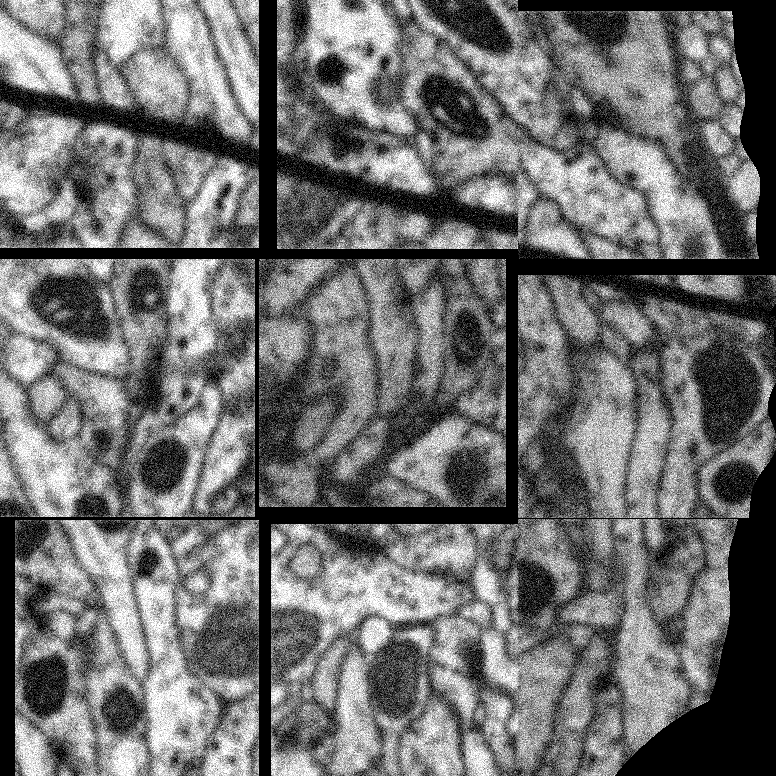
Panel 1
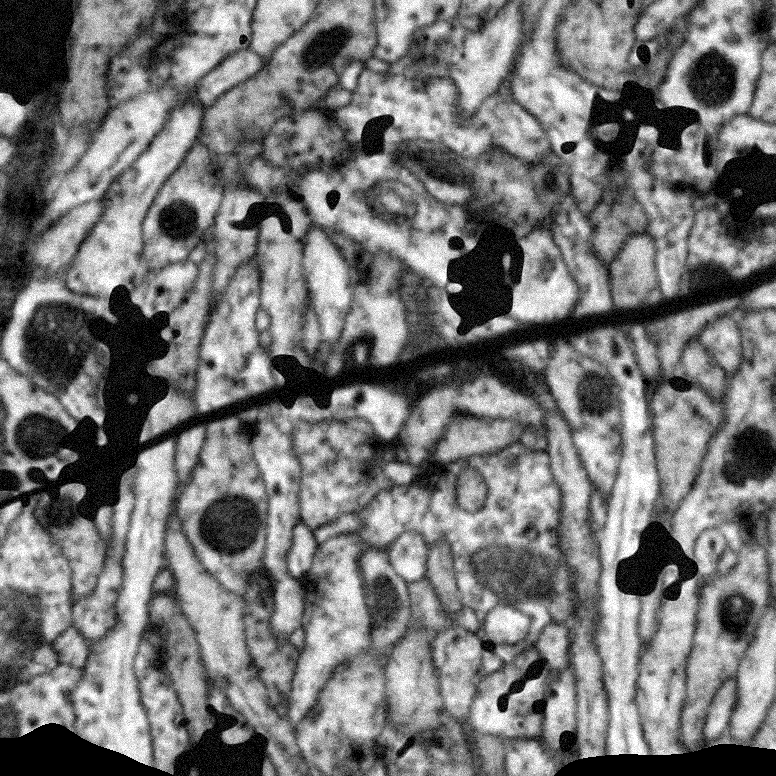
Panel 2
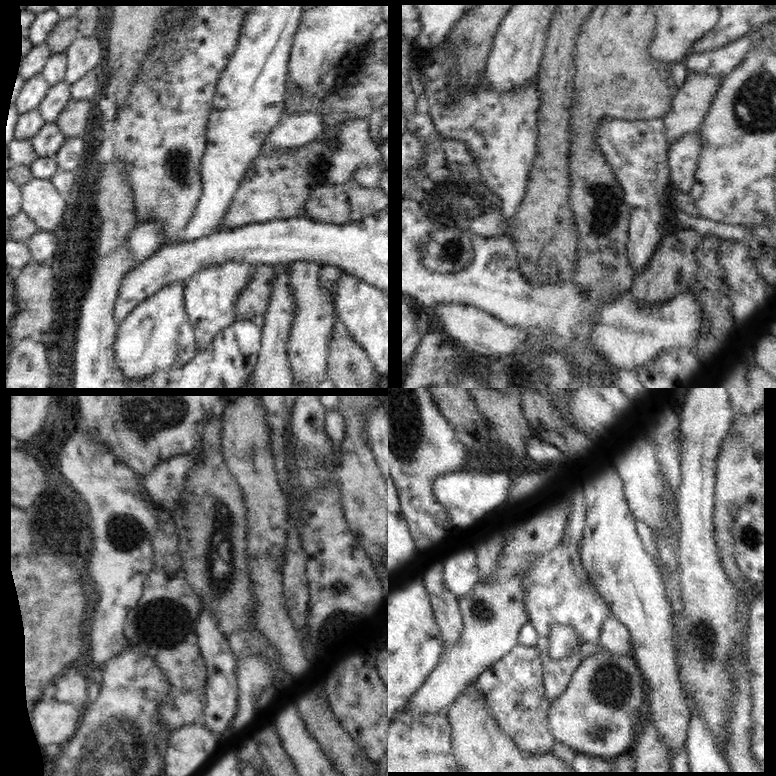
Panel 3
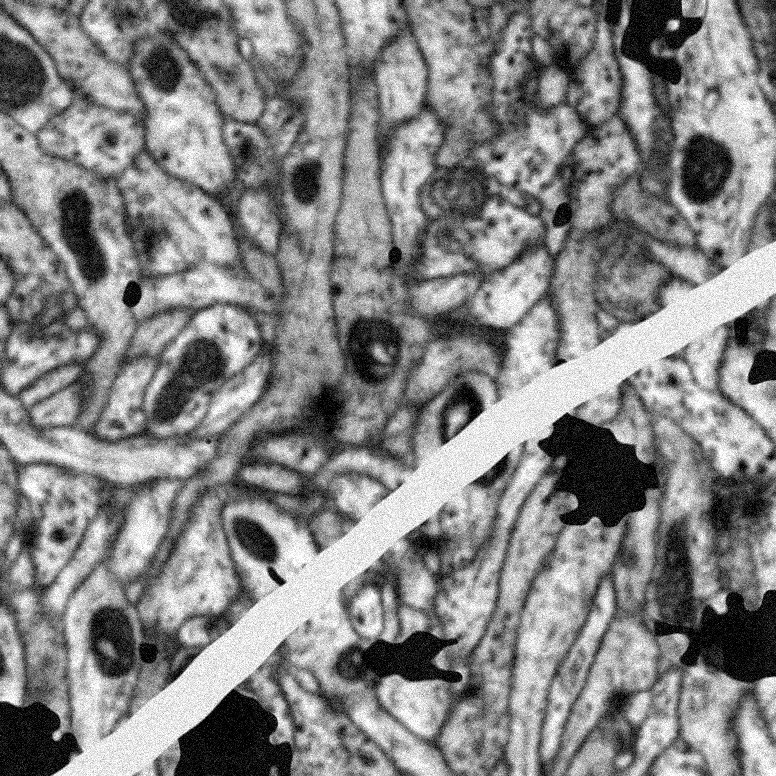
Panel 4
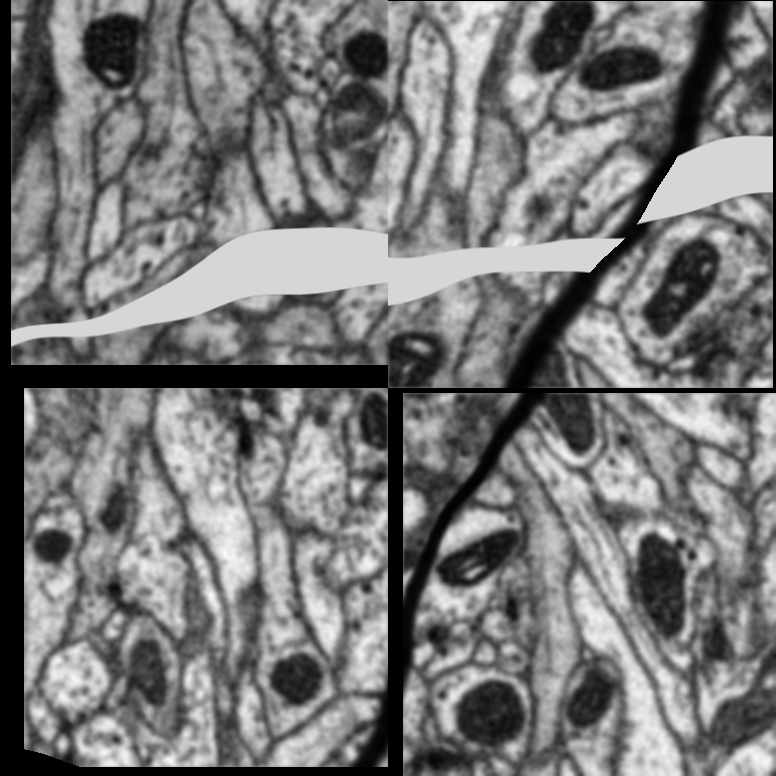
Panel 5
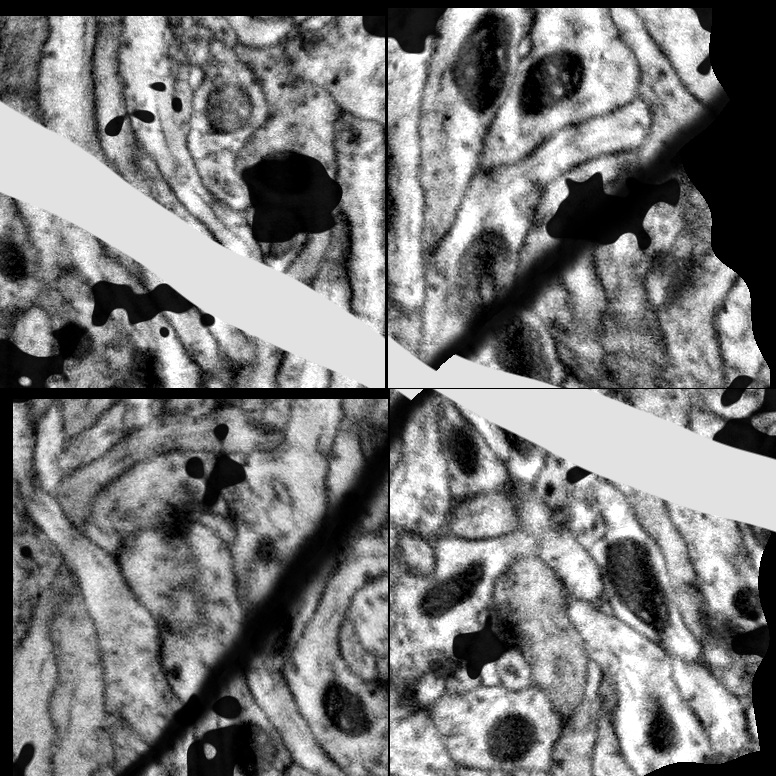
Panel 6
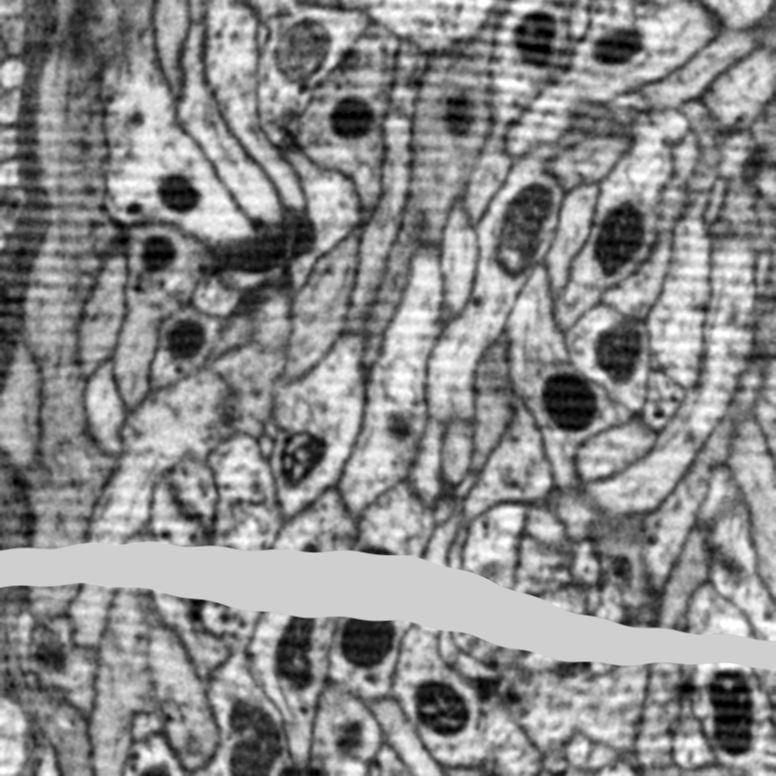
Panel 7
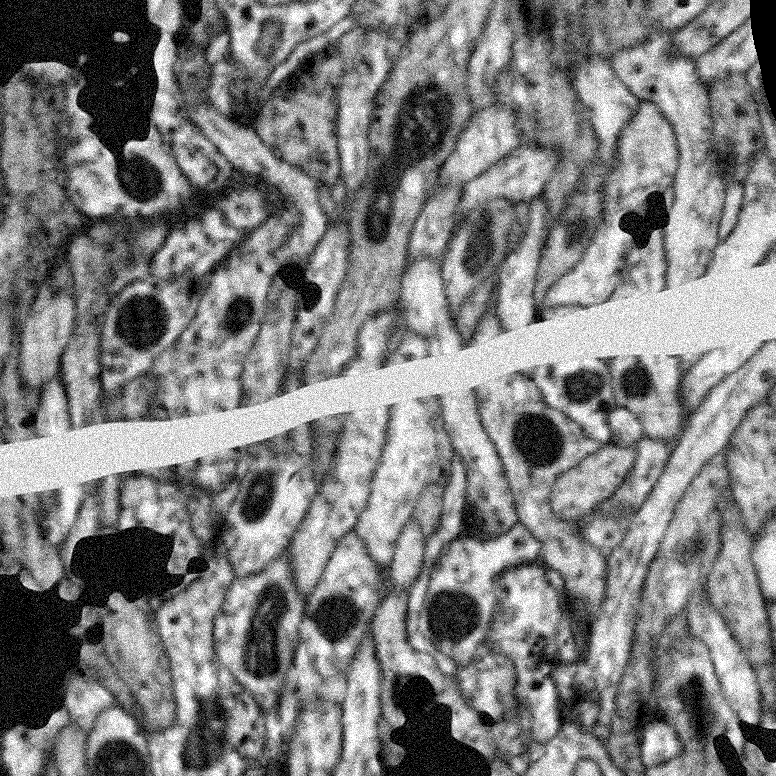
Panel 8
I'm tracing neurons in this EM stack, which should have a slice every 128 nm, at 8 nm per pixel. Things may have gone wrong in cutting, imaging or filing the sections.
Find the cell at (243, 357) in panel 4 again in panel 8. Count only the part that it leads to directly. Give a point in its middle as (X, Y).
(578, 383)

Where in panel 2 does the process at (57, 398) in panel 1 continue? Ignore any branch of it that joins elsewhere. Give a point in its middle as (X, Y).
(721, 339)

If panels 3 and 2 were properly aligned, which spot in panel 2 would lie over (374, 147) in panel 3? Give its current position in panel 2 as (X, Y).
(340, 87)

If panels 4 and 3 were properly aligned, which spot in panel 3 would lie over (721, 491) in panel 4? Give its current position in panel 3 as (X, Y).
(182, 473)

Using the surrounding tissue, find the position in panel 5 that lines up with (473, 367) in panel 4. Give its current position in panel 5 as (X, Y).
(315, 342)

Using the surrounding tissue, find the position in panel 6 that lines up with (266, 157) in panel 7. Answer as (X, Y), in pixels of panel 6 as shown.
(205, 202)

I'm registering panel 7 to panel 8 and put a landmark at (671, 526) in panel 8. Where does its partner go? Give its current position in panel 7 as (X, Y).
(711, 501)

